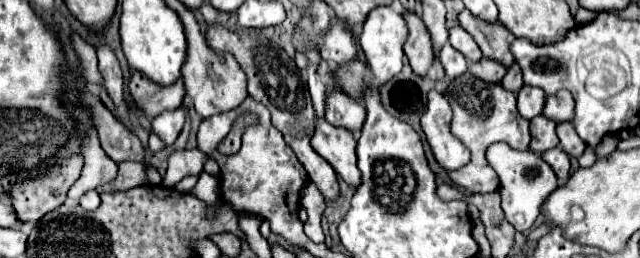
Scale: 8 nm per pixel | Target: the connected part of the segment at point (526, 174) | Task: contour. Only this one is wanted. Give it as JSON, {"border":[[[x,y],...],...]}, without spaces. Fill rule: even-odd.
{"border":[[[503,142],[489,146],[487,160],[493,166],[493,170],[497,172],[499,182],[501,182],[499,192],[501,192],[501,200],[503,200],[505,218],[517,232],[527,232],[533,226],[533,222],[537,220],[537,216],[541,214],[543,200],[557,188],[557,176],[553,174],[551,166],[545,160],[541,160],[539,154],[535,154],[531,150],[519,152],[519,150],[509,148]]]}

